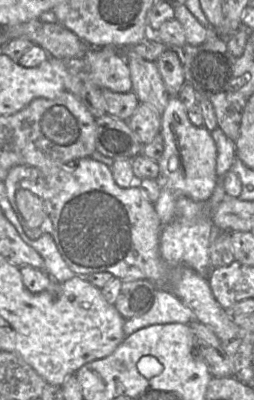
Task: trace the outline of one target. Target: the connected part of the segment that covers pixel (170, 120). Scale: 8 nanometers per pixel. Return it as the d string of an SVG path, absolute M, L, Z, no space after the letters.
M170 96L161 114L160 134L163 137L164 150L158 165L161 177L171 190L196 202L205 202L210 199L219 178L216 173L217 147L211 131L204 126L193 125L187 111L178 97Z

